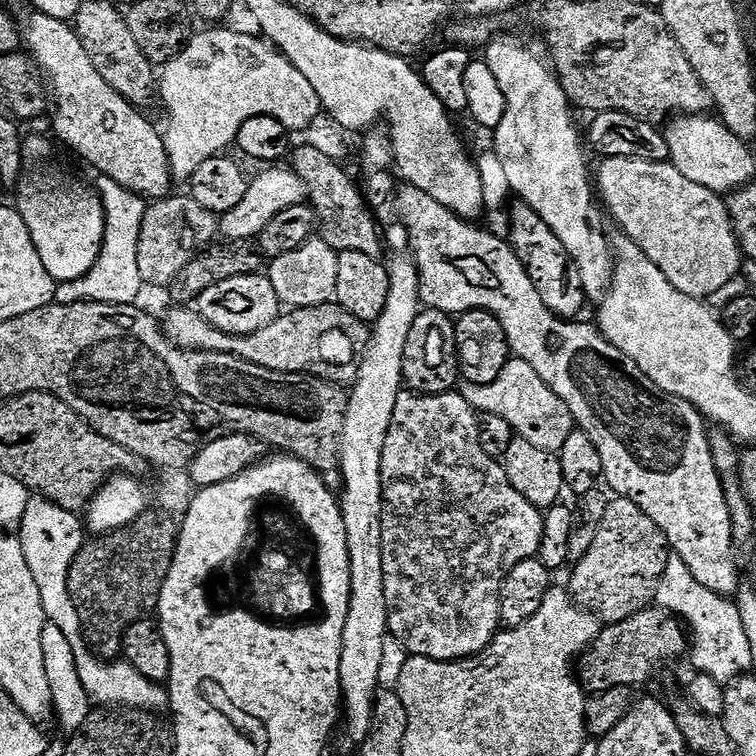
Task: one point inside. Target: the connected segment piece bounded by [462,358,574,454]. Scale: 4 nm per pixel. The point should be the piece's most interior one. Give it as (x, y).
(536, 414)

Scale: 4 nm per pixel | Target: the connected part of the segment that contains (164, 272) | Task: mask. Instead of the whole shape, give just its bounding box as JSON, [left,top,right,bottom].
[138,194,217,285]

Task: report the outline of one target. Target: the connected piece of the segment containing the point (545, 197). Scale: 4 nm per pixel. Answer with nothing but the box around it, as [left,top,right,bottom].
[483,35,614,302]

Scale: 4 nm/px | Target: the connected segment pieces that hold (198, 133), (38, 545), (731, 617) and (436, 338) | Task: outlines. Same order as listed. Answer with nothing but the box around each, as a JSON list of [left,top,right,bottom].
[[158,26,322,181],[18,496,170,713],[655,554,754,685],[402,308,461,396]]

